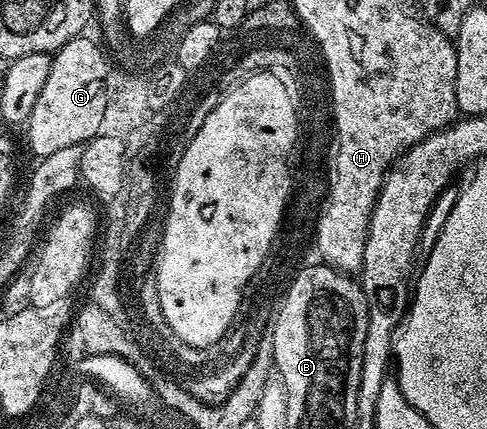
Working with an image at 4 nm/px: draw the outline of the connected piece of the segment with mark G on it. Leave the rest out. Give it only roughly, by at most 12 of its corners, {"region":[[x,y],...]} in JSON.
{"region":[[88,34],[52,56],[26,121],[43,158],[92,139],[110,65]]}

